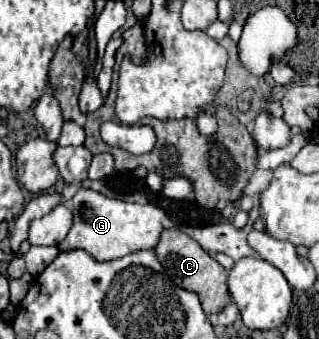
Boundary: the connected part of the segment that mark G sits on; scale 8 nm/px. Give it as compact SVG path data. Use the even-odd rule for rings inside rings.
M80 189L74 199L74 225L68 231L66 239L58 245L60 251L70 249L84 249L90 253L96 261L112 261L120 259L124 255L130 255L134 251L142 249L154 249L160 241L160 233L164 231L164 217L166 213L152 205L140 205L140 203L126 203L120 199L110 199L106 195L100 195L92 189Z

